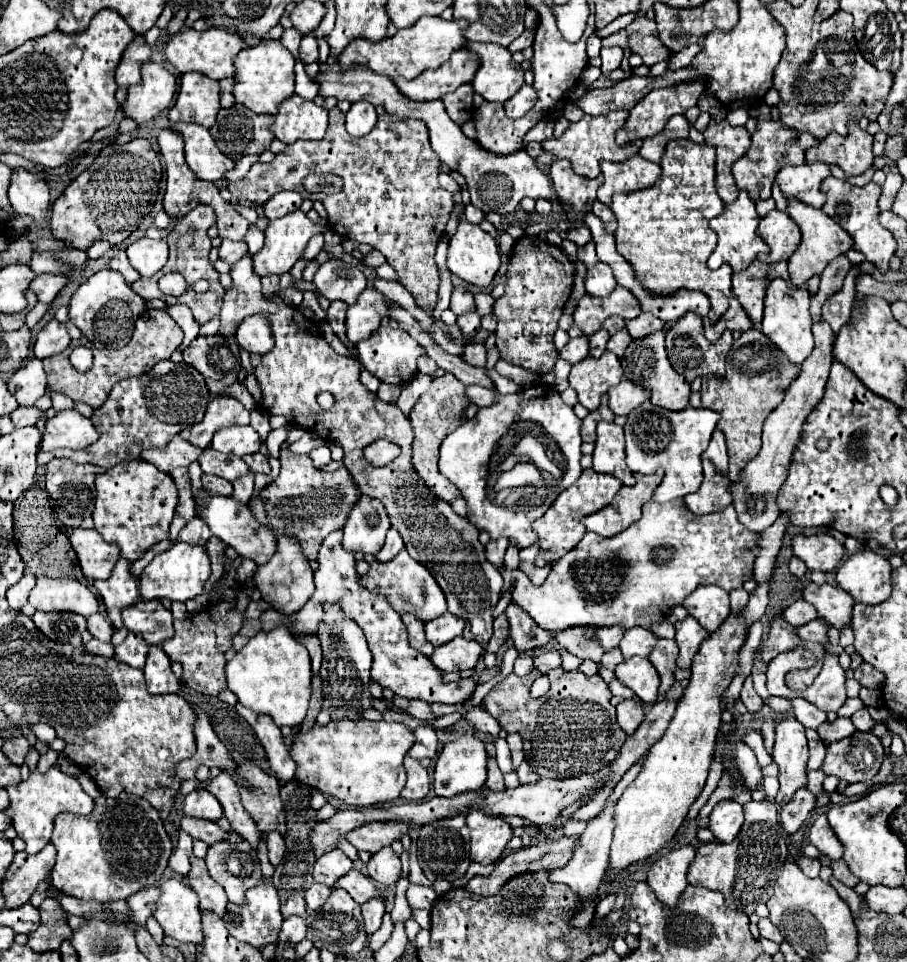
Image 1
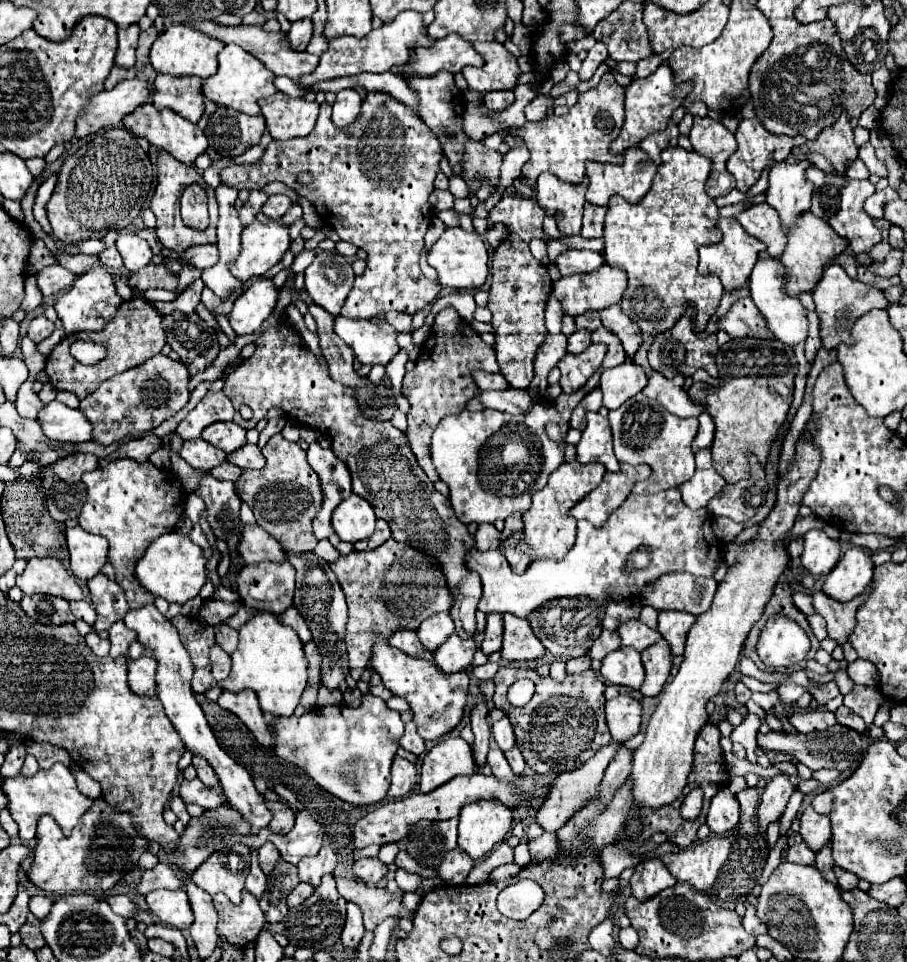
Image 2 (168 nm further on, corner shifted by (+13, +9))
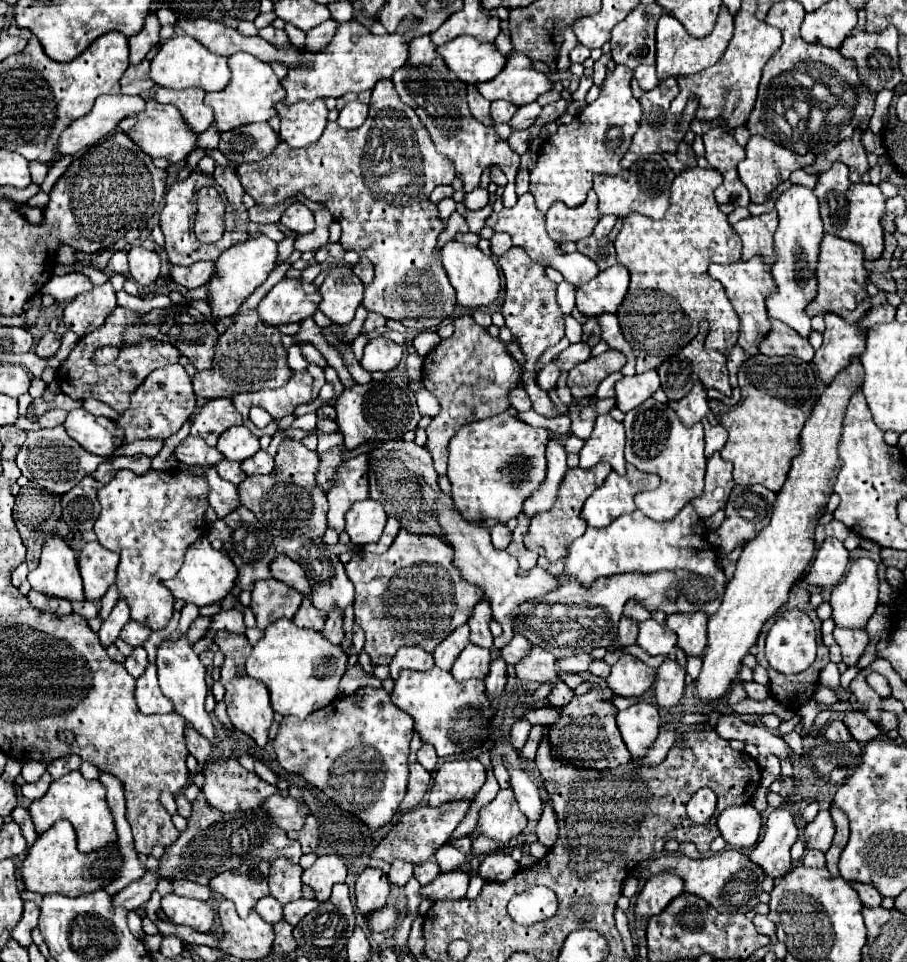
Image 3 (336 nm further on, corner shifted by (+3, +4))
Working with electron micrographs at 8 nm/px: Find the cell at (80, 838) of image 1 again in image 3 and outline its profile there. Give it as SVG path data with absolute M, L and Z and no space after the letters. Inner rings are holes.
M59 821L41 837L37 837L35 845L29 849L29 855L21 865L21 873L27 891L35 891L41 895L59 893L65 897L79 897L107 887L115 877L119 877L121 867L123 867L123 857L117 843L105 845L91 853L81 853L77 849L77 837L73 825L69 821Z

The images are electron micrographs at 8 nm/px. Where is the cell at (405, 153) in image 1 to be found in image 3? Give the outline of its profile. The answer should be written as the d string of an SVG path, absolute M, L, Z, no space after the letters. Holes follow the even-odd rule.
M391 79L375 85L369 117L359 129L345 131L335 121L329 121L315 145L293 149L281 141L263 161L239 165L237 175L245 191L261 207L277 207L303 193L331 211L343 229L343 249L357 251L359 257L367 257L375 267L375 279L365 285L363 307L367 311L397 321L451 317L457 303L455 289L439 257L433 257L437 237L445 225L429 195L437 185L453 183L455 165L437 153L425 125L395 93ZM409 279L419 279L419 291L417 297L413 295L405 301L403 293L411 283ZM415 303L419 317L415 315Z

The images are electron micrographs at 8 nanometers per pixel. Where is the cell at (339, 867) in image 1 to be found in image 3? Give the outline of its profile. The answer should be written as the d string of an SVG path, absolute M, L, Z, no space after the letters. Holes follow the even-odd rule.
M321 855L307 871L303 871L303 883L311 885L317 901L327 901L335 883L345 883L347 867L337 855Z

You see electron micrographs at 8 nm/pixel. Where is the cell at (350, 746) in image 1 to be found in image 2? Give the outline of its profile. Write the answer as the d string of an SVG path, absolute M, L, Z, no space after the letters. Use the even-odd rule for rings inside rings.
M363 694L359 708L351 708L345 704L331 704L331 706L313 708L297 720L295 716L277 718L273 726L273 736L275 736L273 750L281 760L303 768L329 794L353 806L371 806L381 802L387 796L387 790L391 784L391 762L397 754L403 728L405 724L397 710L387 708L387 704L373 694Z

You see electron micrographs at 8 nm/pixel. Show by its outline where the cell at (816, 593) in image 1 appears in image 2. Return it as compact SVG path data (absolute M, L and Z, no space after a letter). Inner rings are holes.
M869 584L861 596L857 596L855 600L851 600L847 604L831 600L823 592L815 592L813 594L815 612L825 618L829 638L835 640L839 646L845 644L849 640L849 634L855 630L855 624L857 624L855 612L865 604L865 600L869 598L871 592L873 592L873 584Z

